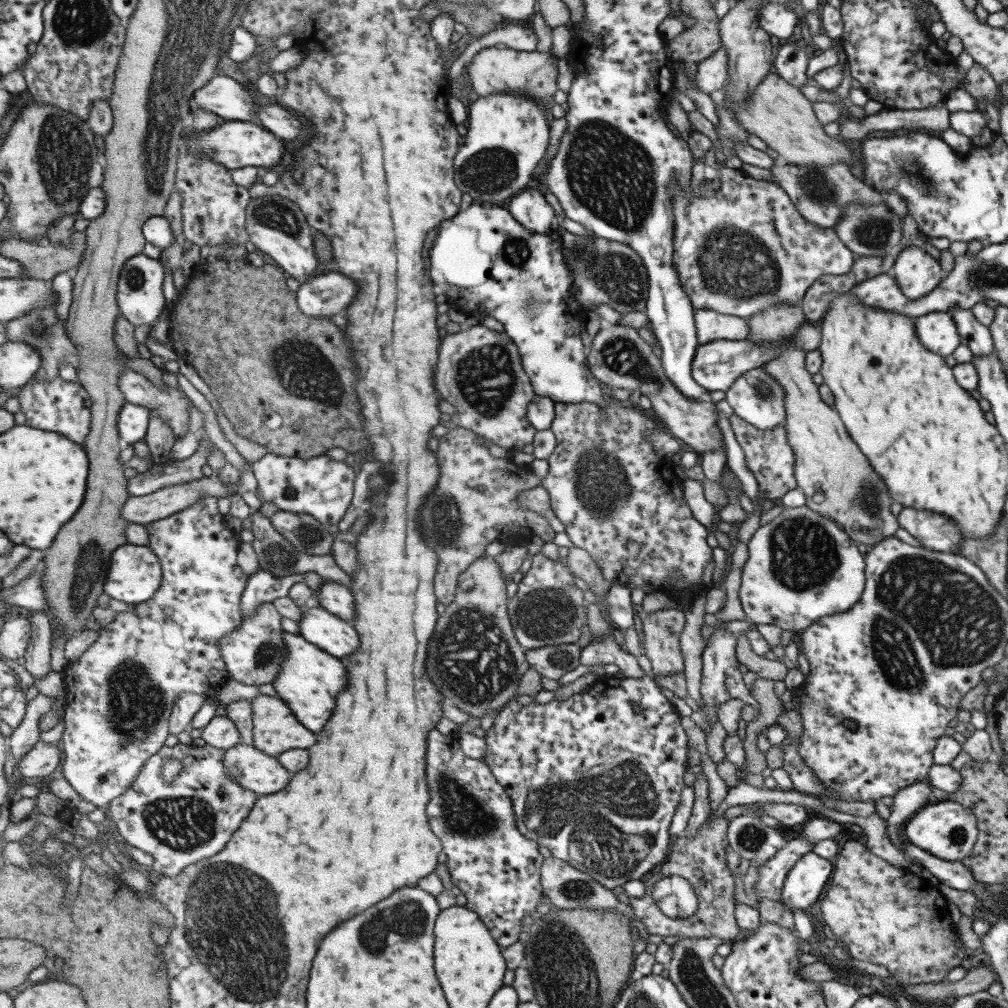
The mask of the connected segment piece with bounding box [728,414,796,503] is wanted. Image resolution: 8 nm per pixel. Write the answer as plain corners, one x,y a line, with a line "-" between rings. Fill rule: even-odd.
734,414
728,419
734,438
743,451
745,464
757,482
758,496
761,495
766,500
774,503
785,492
795,488
796,480
793,476
794,454
792,448
788,445
784,426
778,424
771,430
759,430

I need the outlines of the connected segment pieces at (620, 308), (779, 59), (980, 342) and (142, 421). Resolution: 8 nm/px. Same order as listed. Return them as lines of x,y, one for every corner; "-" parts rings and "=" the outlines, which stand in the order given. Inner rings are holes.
560,228
556,233
565,247
566,262
575,277
576,297
585,309
594,304
607,304
615,312
643,311
648,295
648,276
637,256
626,244
594,235
594,240
571,234
=
782,40
774,49
773,72
777,73
783,81
798,88
807,80
805,77
807,61
805,53
801,51
798,44
790,44
787,40
=
957,307
949,312
949,315
954,320
960,344
966,346
973,357
984,357
993,353
990,330
977,320
969,309
=
126,404
118,420
118,429
125,446
143,441
149,428
149,408

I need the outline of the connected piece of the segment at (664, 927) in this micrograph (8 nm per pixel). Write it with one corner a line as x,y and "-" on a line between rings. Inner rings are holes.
721,808
715,810
715,814
708,817
704,826
698,830
694,836
679,835
676,841
671,844
671,856
668,856
667,862
658,871
652,872
642,880
644,886
644,895
639,898
629,897
628,905
633,908
633,914
644,925
648,934
657,934
657,936
694,936
695,938
720,938
723,942
735,940
735,936
740,928
737,926
734,910
735,901
733,898
734,878
725,866
724,854
728,850
726,842
727,819
723,819
-
667,876
680,876
687,880
689,885
695,890
697,897
696,911
687,918
676,920
663,914
654,903
650,895
653,885
657,881

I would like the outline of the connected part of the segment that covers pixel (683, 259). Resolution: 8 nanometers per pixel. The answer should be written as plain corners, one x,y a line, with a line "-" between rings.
718,167
717,180
719,180
719,188
711,192
709,198
701,198
695,192
689,189
689,197
685,198
685,192
675,184
674,178
671,177
671,193
675,194
673,202
674,215
674,265
678,273
678,283
686,292
690,305
693,310
711,309
724,315
738,316
742,319
747,319
764,308
769,308
772,304
791,304
796,305
804,296
804,292
819,278
819,276
827,275
842,275
846,273
851,266
855,255
839,240
833,228
821,228
816,224
807,222
791,203
787,194
777,187
774,183
765,182
763,180
754,180
745,174
741,169
731,169
726,167

